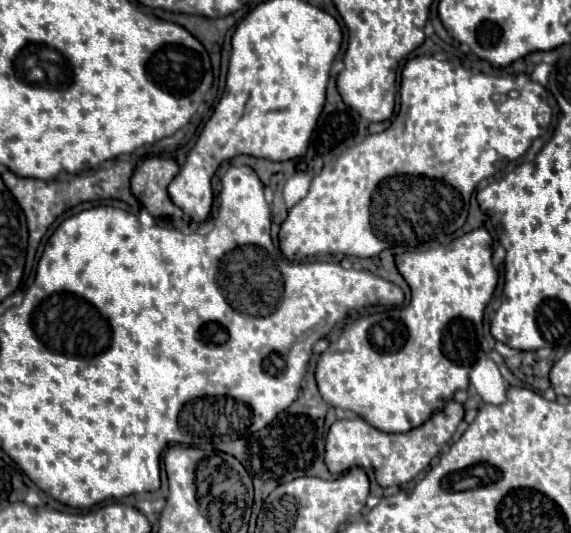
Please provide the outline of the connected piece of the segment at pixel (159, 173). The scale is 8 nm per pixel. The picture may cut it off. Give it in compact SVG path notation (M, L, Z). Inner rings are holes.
M148 158L138 166L132 174L132 194L140 200L140 204L154 216L154 218L168 218L168 216L182 216L182 210L170 200L168 184L180 166L172 158Z

